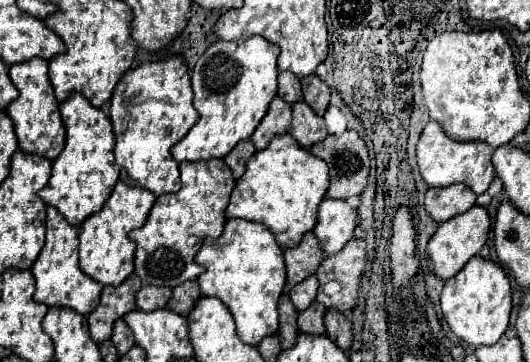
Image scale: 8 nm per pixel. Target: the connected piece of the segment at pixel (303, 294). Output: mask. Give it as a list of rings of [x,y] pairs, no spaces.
[[[312,277],[312,279],[304,279],[304,283],[298,283],[296,287],[290,289],[288,295],[290,295],[290,299],[292,299],[292,303],[294,303],[294,307],[298,311],[304,311],[304,309],[308,309],[312,305],[312,301],[316,299],[318,285],[320,285],[318,279]]]

